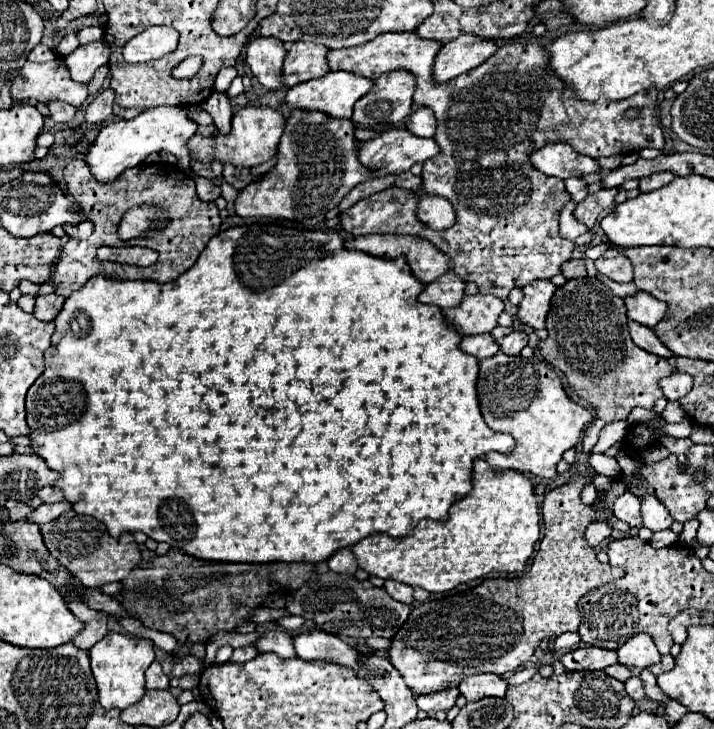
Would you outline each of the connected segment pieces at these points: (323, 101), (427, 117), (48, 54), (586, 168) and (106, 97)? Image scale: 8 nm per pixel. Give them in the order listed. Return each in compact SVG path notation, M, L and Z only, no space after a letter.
M334 71L328 73L326 77L320 79L310 79L306 83L298 83L294 87L290 87L288 95L286 95L286 103L288 107L304 107L304 109L320 109L328 115L334 117L352 117L352 107L354 103L364 97L366 93L370 93L374 87L372 79L366 79L358 73L348 73L348 71Z
M420 107L418 111L414 111L408 121L406 121L406 129L410 133L414 133L416 137L434 137L436 133L436 119L434 113L426 107Z
M36 45L30 55L28 55L28 61L34 61L34 63L44 63L44 61L52 61L56 57L56 53L48 47L48 45Z
M552 143L532 153L532 165L552 177L568 179L568 177L584 177L588 173L598 173L600 165L594 157L582 155L574 151L566 143Z
M108 87L108 89L102 89L94 101L86 107L86 121L84 125L96 125L96 123L102 123L110 113L112 113L112 107L114 107L114 89Z

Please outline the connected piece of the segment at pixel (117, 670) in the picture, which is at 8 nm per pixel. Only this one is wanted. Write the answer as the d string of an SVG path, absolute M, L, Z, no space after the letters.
M110 631L88 651L88 655L92 661L94 681L98 687L98 701L104 709L112 709L112 707L126 709L128 705L134 705L136 701L140 701L140 697L146 691L144 671L150 667L150 663L156 657L154 643L150 639L138 639L132 635Z

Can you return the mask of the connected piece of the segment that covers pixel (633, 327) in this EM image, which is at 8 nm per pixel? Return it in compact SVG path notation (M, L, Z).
M628 319L628 331L630 331L632 341L634 341L638 347L642 347L642 349L646 349L646 351L650 351L650 353L654 353L654 355L660 355L660 357L672 357L670 349L666 349L666 347L658 341L658 337L654 335L652 329L648 329L648 327L644 327L644 325L634 323L634 321Z

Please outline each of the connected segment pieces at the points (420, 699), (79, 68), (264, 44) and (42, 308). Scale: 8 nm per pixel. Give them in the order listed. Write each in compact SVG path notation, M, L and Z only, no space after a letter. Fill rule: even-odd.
M448 687L448 689L438 691L438 693L418 695L418 697L416 697L416 705L418 705L418 709L428 711L428 713L434 713L434 711L440 711L440 709L448 711L450 707L454 707L458 695L460 695L458 687Z
M100 39L100 41L92 41L92 43L86 43L86 45L80 45L64 61L66 61L74 81L88 83L92 79L94 71L100 65L106 65L110 61L110 55L112 55L112 47L104 39Z
M258 37L252 39L246 47L246 63L250 65L252 75L266 87L266 89L280 89L284 87L282 79L282 63L286 57L284 43L274 37Z
M50 293L50 295L38 295L36 297L36 305L34 305L34 317L40 321L52 321L58 311L62 309L64 297Z

